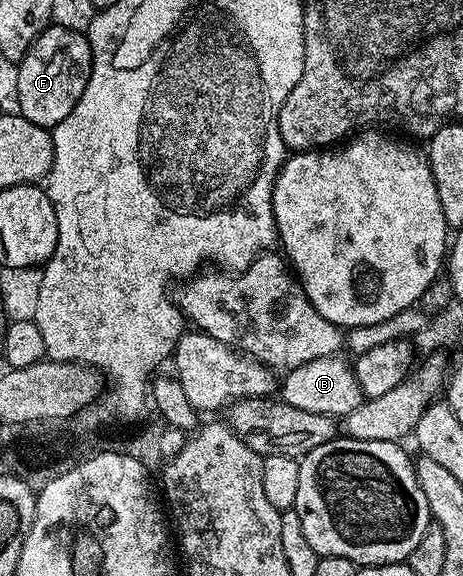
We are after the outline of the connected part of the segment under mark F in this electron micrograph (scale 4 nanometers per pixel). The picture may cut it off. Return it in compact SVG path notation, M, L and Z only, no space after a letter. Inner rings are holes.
M51 24L28 48L22 61L17 63L17 68L19 72L19 114L32 120L32 124L52 128L60 124L60 120L66 119L68 112L72 112L72 108L76 108L88 84L88 76L92 68L92 48L89 37L83 31Z

